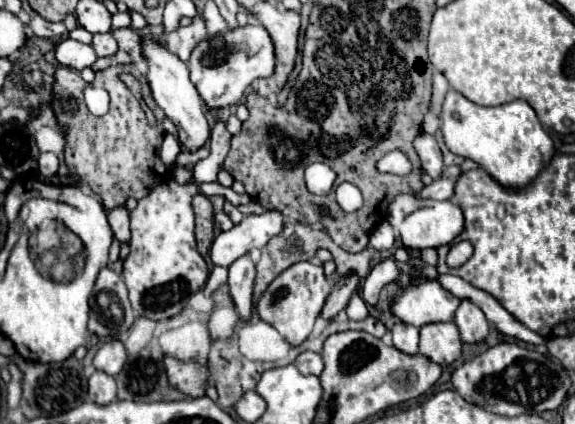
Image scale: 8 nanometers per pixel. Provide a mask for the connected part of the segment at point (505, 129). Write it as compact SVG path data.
M449 90L441 116L445 146L463 158L475 160L505 188L527 186L553 158L555 148L549 134L541 128L535 110L525 100L515 100L495 108L479 106L457 90Z

